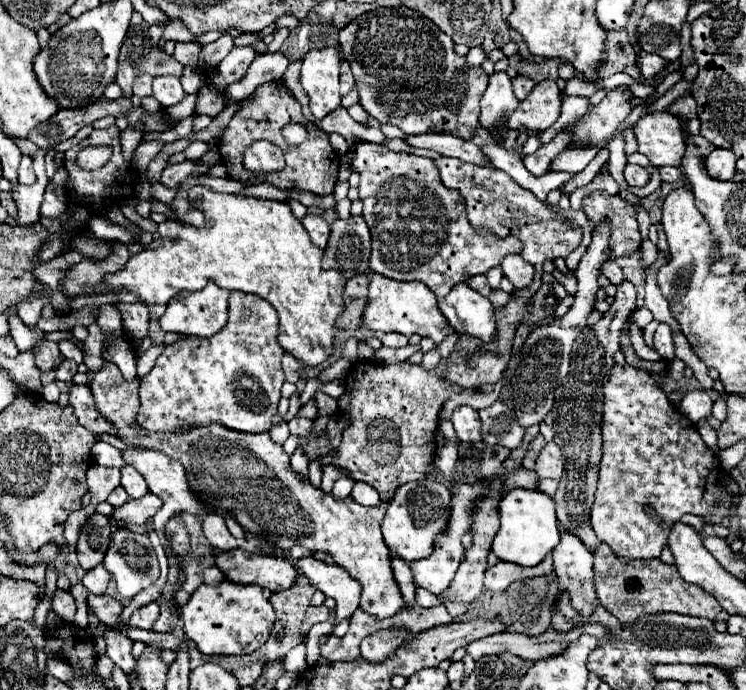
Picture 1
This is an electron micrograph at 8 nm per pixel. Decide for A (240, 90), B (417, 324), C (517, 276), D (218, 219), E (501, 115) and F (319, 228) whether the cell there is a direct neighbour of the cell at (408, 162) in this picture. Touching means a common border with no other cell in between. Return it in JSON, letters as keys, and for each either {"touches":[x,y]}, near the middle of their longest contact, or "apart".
{"A":"apart","B":{"touches":[406,281]},"C":{"touches":[506,255]},"D":"apart","E":"apart","F":"apart"}

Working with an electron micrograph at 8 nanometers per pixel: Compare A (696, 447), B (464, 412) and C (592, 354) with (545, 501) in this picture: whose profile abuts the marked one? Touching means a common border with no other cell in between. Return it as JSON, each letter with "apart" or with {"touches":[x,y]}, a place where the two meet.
{"A":"apart","B":"apart","C":{"touches":[555,511]}}

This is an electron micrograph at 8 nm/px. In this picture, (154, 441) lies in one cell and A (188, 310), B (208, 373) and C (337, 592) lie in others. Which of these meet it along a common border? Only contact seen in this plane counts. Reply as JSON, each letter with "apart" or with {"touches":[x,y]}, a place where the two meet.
{"A":"apart","B":{"touches":[208,425]},"C":{"touches":[352,578]}}

